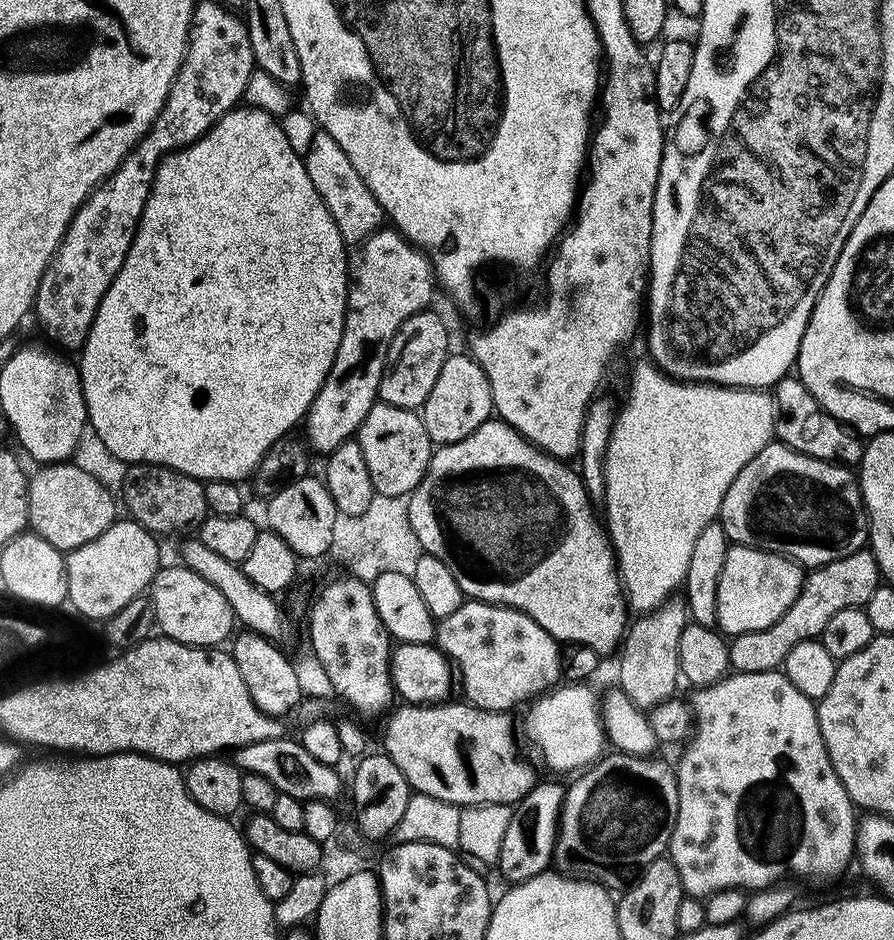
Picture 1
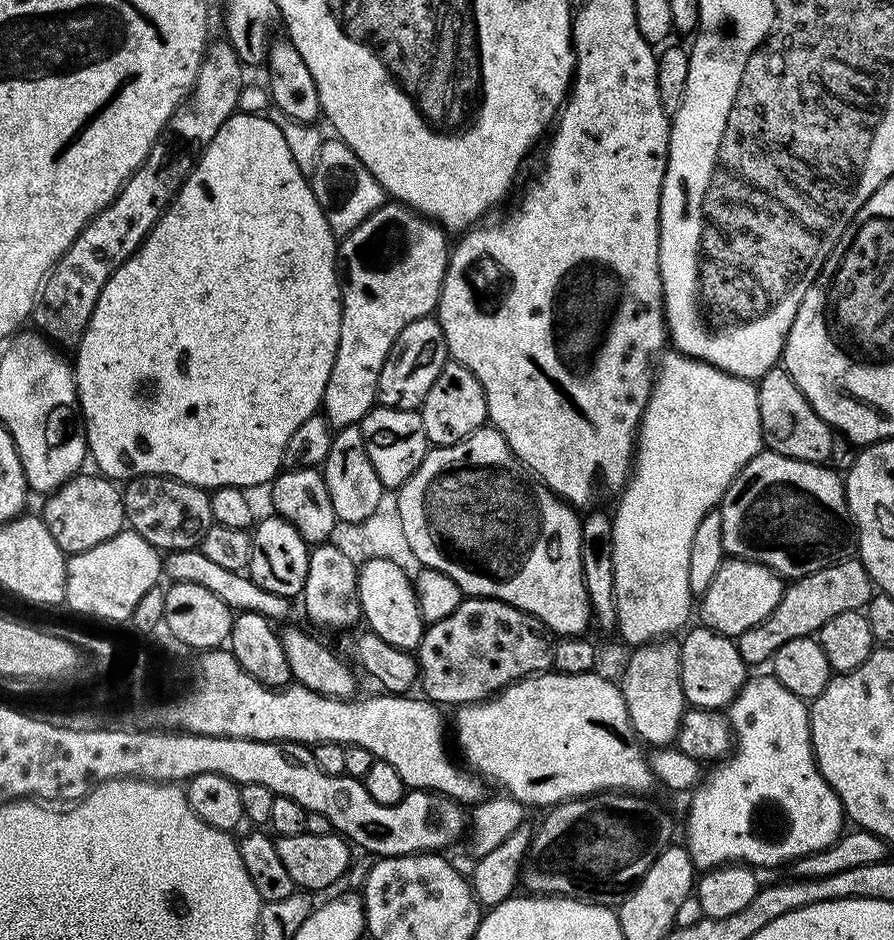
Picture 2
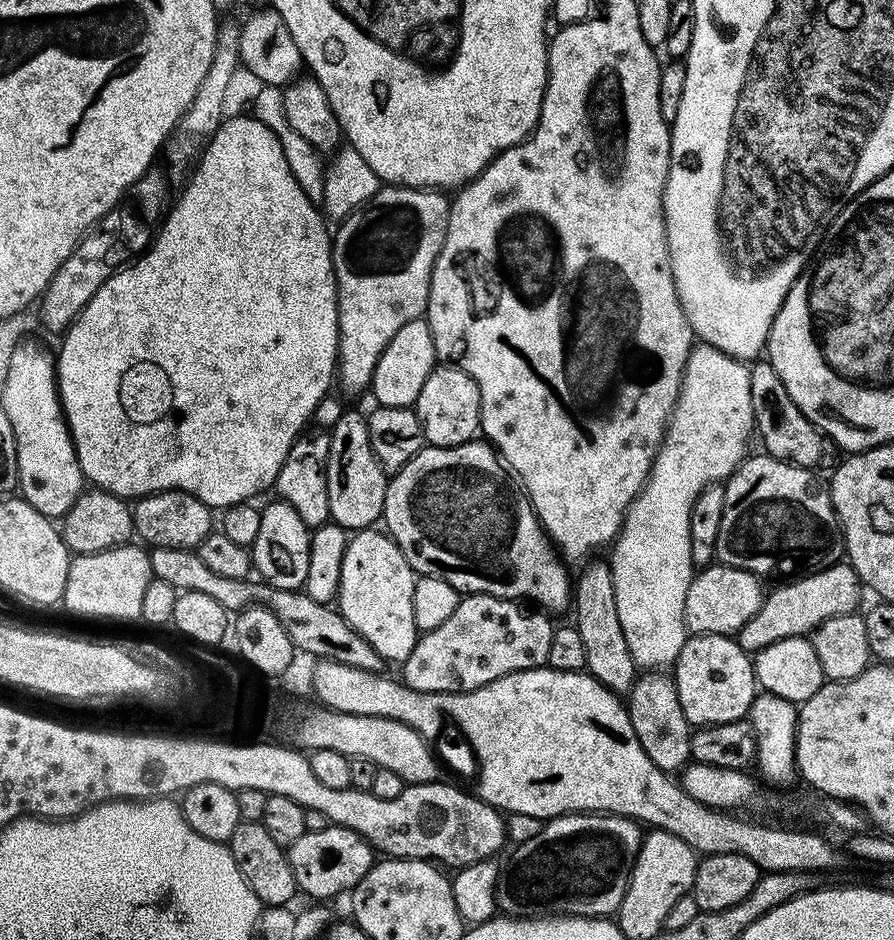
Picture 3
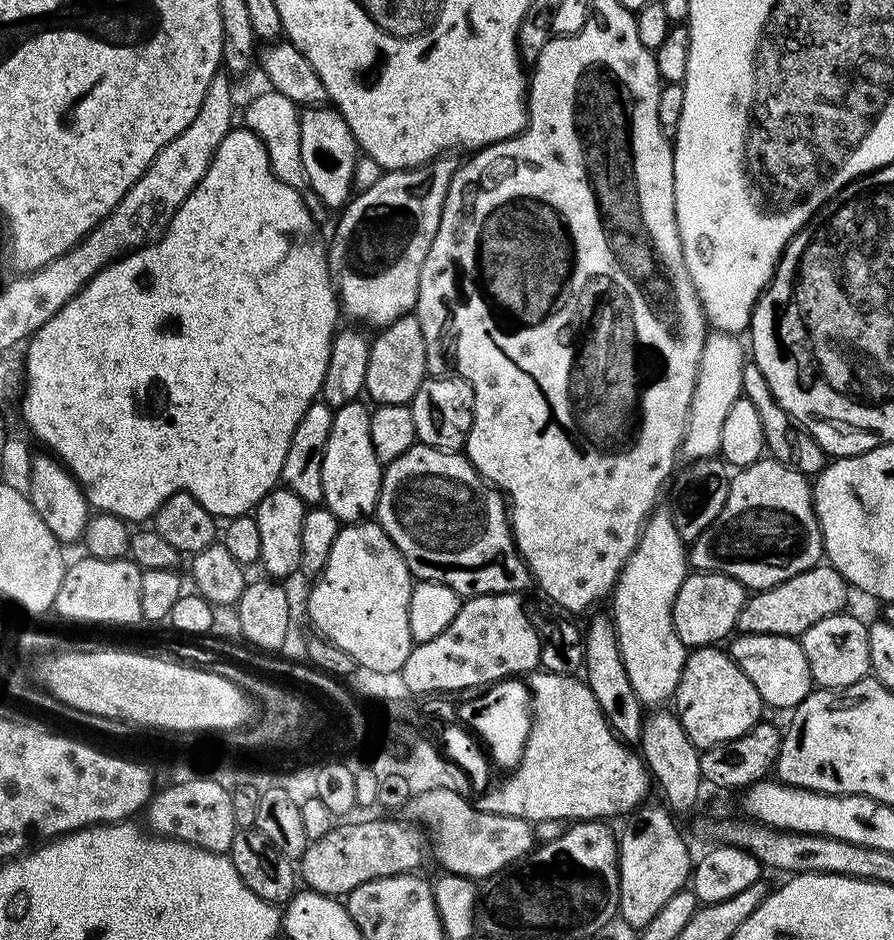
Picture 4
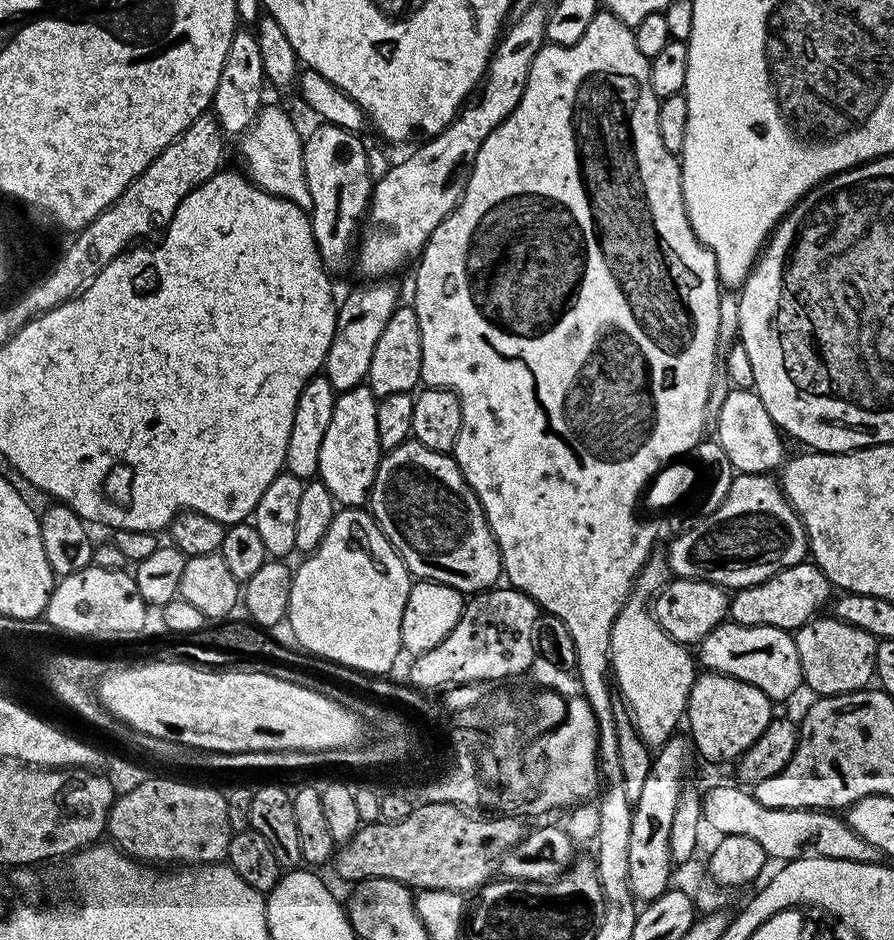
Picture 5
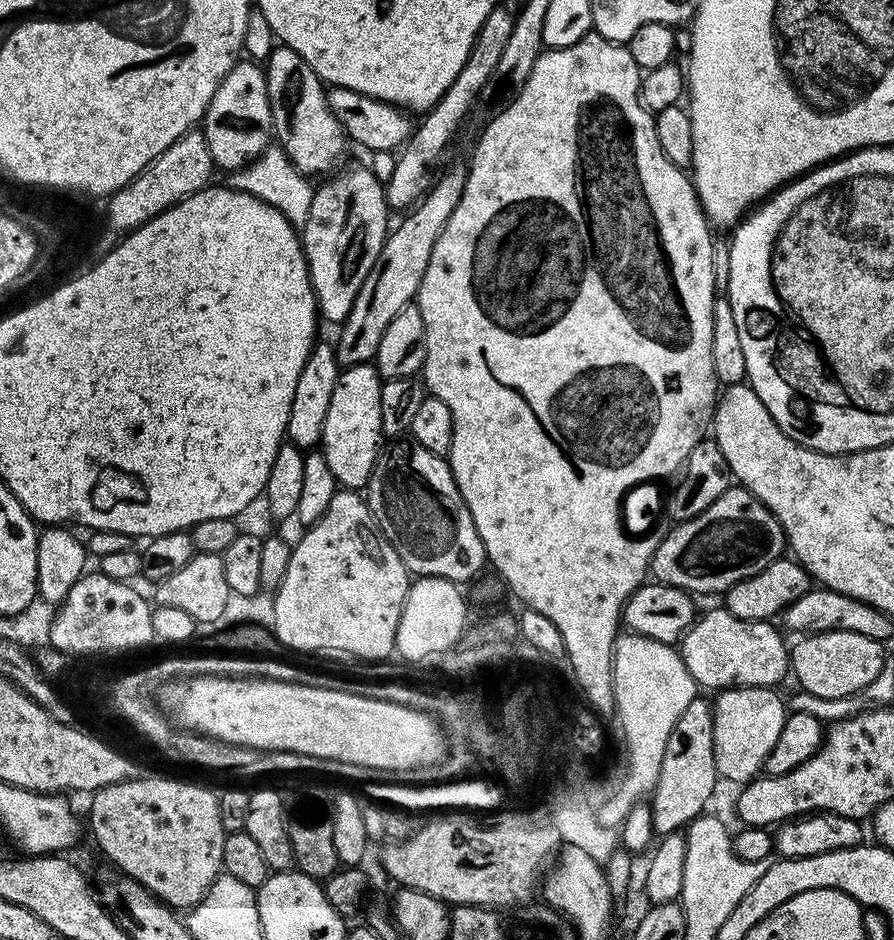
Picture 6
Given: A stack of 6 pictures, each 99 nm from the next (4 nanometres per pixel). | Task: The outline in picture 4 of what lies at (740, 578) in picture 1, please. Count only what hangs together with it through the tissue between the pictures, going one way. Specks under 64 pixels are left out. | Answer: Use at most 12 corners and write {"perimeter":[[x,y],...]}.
{"perimeter":[[689,571],[672,607],[689,650],[736,632],[744,585]]}

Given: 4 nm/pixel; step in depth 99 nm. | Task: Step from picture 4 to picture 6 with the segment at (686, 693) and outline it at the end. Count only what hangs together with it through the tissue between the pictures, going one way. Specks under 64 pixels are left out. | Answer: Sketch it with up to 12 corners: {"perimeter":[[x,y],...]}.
{"perimeter":[[726,688],[712,704],[714,762],[761,775],[782,734],[772,688]]}

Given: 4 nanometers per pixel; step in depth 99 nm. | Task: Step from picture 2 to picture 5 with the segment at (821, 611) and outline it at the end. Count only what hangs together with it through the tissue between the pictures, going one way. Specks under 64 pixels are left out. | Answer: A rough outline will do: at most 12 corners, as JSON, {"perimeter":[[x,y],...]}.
{"perimeter":[[805,562],[735,589],[728,620],[795,633],[833,585]]}

